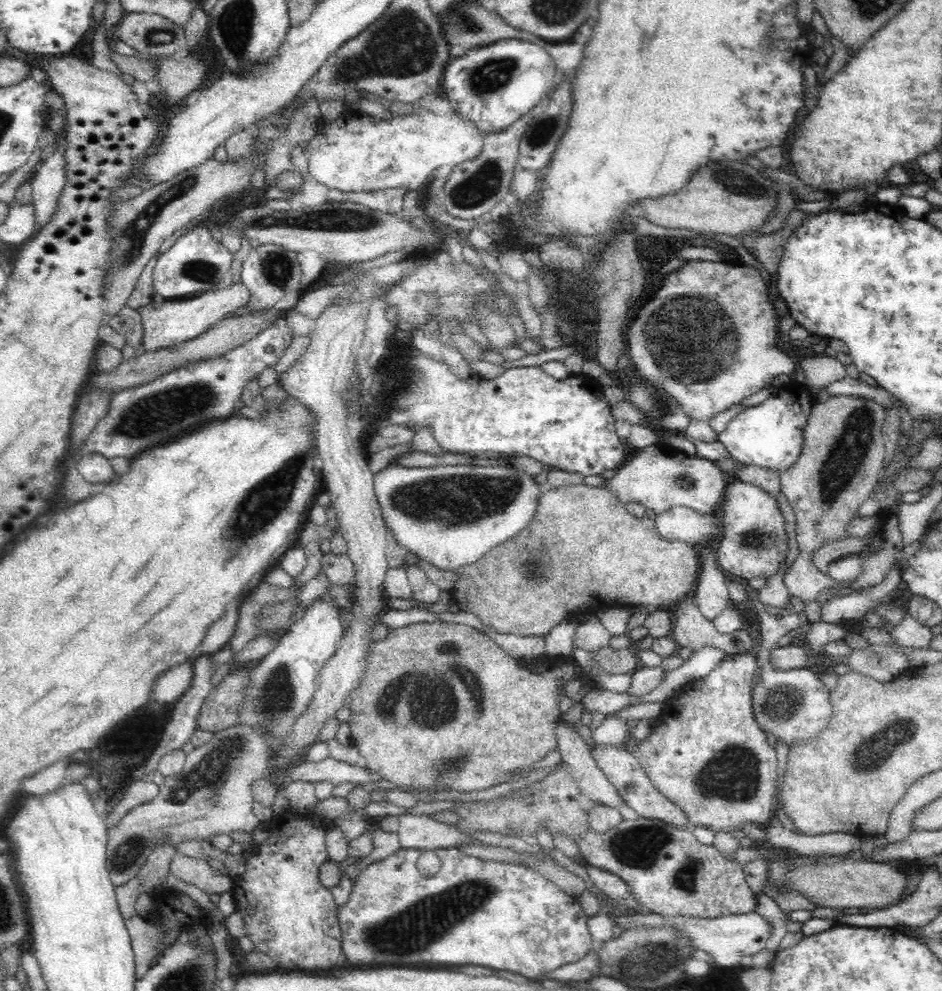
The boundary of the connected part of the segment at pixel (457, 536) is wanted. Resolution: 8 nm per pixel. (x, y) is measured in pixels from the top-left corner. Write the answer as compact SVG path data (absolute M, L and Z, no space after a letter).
M399 463L389 464L380 471L374 479L374 488L385 526L392 532L394 540L406 548L415 560L424 560L434 568L448 572L456 564L478 562L488 549L526 528L540 506L544 490L535 482L533 474L518 472L514 468L482 468L476 465L404 467Z

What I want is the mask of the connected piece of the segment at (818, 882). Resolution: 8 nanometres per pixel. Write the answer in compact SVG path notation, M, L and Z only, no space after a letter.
M790 854L790 858L774 860L768 866L768 878L776 888L788 882L790 890L798 890L817 906L839 910L858 908L869 911L898 906L914 886L914 879L890 864L870 862L864 858L857 860L840 854L830 854L816 864L806 864L802 856Z

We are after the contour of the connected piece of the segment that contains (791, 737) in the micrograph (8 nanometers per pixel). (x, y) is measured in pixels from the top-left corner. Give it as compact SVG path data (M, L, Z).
M766 664L760 673L752 676L752 707L760 727L770 736L779 738L786 746L794 741L805 739L822 729L831 714L830 693L820 681L818 674L810 668L792 671L778 670Z

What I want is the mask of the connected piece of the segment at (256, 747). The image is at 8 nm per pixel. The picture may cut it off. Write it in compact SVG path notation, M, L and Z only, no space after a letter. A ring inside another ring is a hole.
M235 724L230 728L226 728L226 730L222 730L222 732L214 733L210 741L200 747L194 748L192 752L187 754L182 771L179 774L165 777L164 783L159 788L159 795L152 803L146 803L130 810L107 831L106 869L108 869L108 876L110 877L112 884L114 884L115 887L119 887L125 882L128 882L131 878L136 877L140 867L144 866L144 862L146 862L148 856L152 854L152 851L154 851L159 845L162 845L165 841L170 841L170 845L172 845L172 847L178 847L178 844L184 841L212 841L215 836L220 834L228 835L230 832L236 832L236 830L252 833L256 826L258 826L259 821L253 812L253 803L255 801L253 800L253 786L251 785L255 781L258 781L259 778L270 778L270 761L272 760L273 752L274 750L271 750L271 748L263 742L263 734L261 734L257 728L250 728L248 726L241 726L238 724Z

